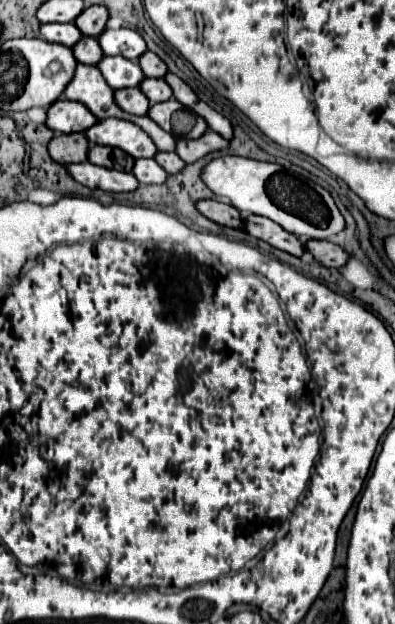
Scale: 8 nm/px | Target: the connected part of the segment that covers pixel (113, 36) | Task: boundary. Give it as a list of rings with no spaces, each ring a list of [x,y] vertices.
[[[105,29],[99,45],[105,55],[121,55],[131,61],[137,61],[147,51],[145,39],[135,29]]]

